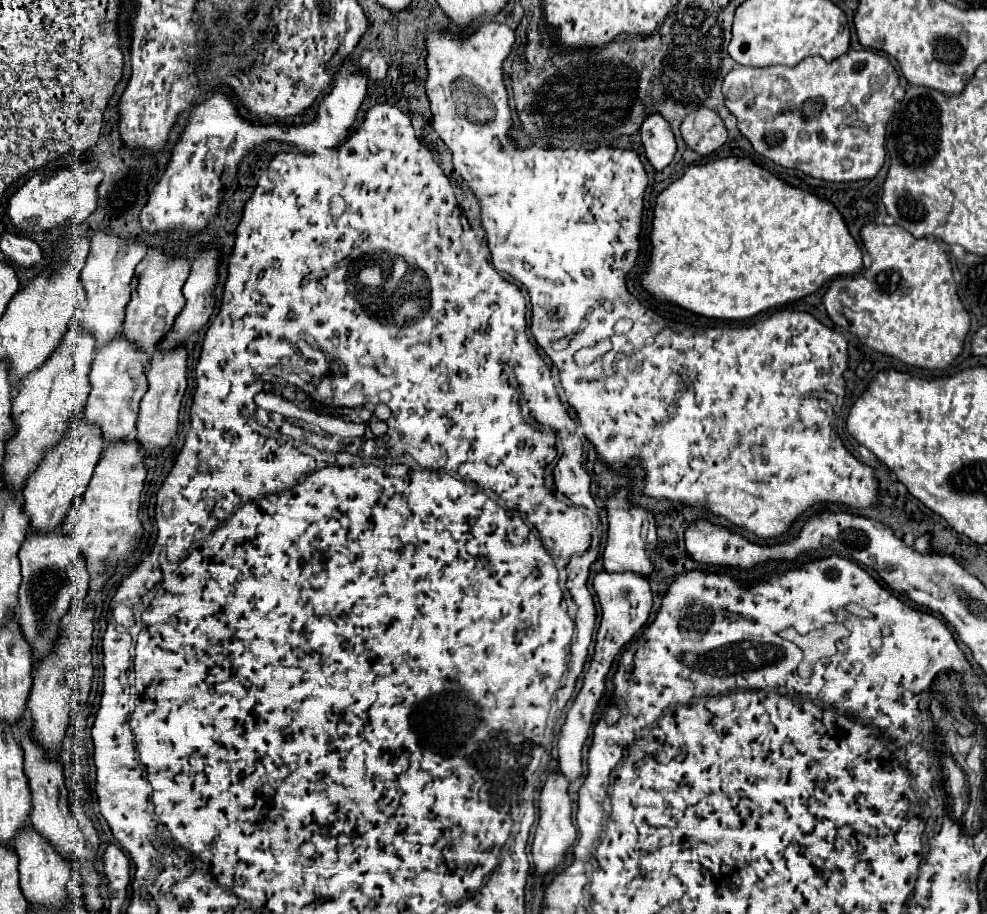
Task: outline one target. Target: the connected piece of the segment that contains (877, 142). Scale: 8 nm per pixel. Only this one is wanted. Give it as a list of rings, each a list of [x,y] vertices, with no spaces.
[[[849,50],[847,54],[839,56],[833,62],[825,62],[821,56],[807,56],[801,60],[801,64],[787,68],[787,66],[765,66],[765,68],[735,68],[731,70],[725,80],[723,80],[723,94],[725,94],[725,106],[737,116],[737,128],[741,130],[743,136],[749,138],[749,142],[753,144],[753,148],[763,154],[765,158],[773,160],[779,166],[785,168],[795,168],[801,170],[813,178],[821,178],[821,180],[829,180],[829,182],[855,182],[855,180],[871,180],[875,178],[875,174],[881,170],[883,162],[885,162],[885,132],[887,132],[887,124],[889,118],[893,114],[893,106],[897,104],[893,90],[899,86],[899,74],[895,72],[893,64],[885,58],[879,56],[877,52],[871,50]]]

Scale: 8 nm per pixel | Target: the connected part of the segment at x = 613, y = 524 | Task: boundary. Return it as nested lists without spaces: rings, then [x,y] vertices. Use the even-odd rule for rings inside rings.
[[[619,490],[607,502],[609,514],[609,532],[607,532],[607,546],[603,552],[603,564],[607,572],[635,572],[639,576],[653,574],[653,560],[657,550],[657,534],[655,534],[655,520],[653,514],[643,508],[633,508],[627,502],[627,492]]]

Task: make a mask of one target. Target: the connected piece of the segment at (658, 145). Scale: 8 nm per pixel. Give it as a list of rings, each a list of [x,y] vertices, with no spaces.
[[[651,114],[643,122],[641,140],[645,146],[645,154],[655,170],[663,170],[667,164],[671,164],[677,152],[677,140],[671,124],[663,116]]]

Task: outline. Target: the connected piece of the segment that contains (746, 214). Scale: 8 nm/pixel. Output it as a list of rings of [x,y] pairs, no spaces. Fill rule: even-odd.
[[[739,156],[689,166],[683,178],[665,188],[657,198],[651,244],[651,264],[641,276],[643,286],[657,300],[719,320],[745,320],[763,310],[801,300],[829,280],[853,276],[863,268],[863,254],[833,202],[795,188]]]

